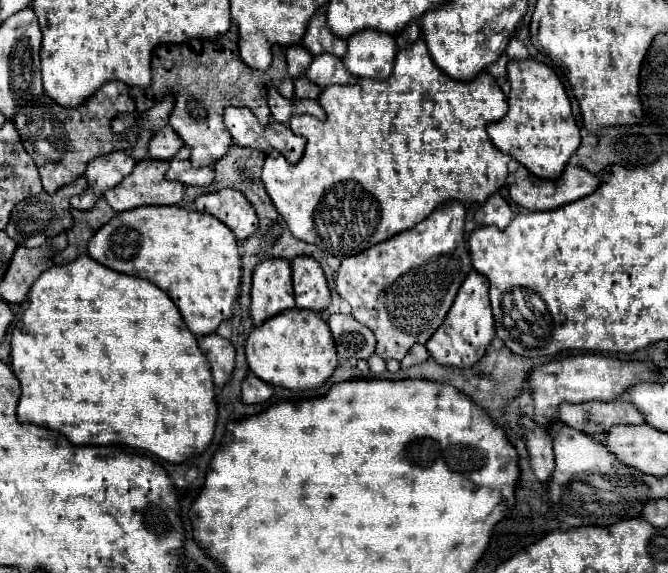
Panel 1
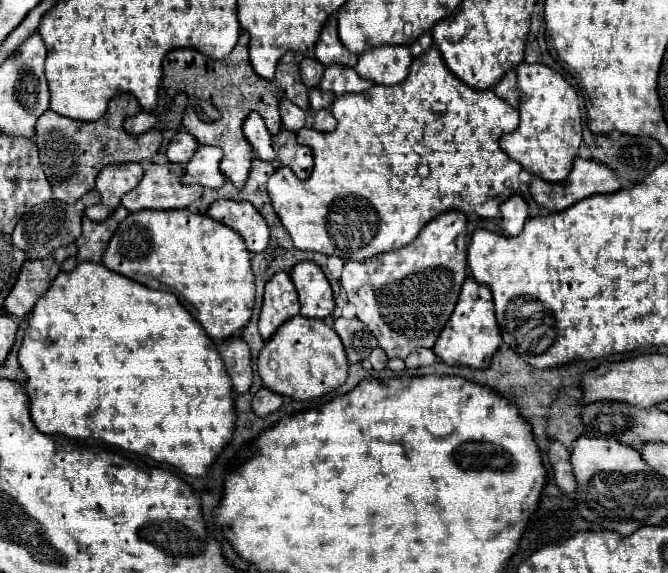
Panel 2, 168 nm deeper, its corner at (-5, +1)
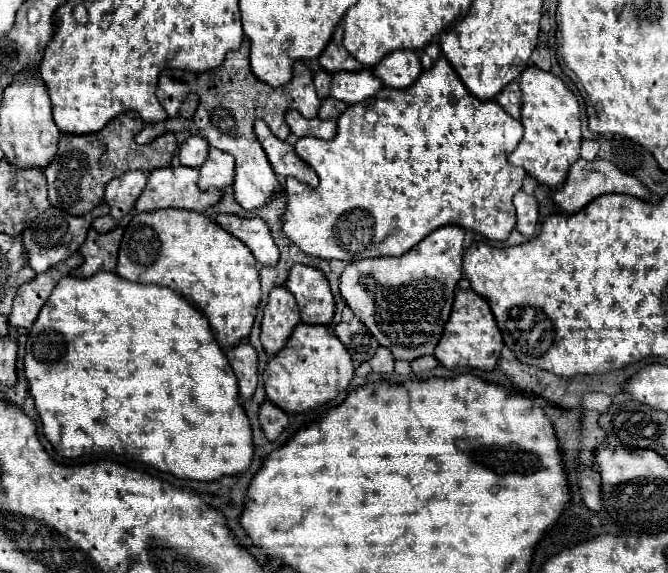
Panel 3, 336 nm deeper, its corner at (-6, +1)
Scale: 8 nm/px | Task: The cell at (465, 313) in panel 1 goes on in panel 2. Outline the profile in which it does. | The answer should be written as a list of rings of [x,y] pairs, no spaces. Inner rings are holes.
[[[467,277],[461,287],[459,301],[453,309],[453,315],[449,317],[447,325],[443,327],[443,333],[439,335],[439,341],[435,343],[433,351],[447,365],[465,365],[465,367],[475,367],[475,369],[487,369],[493,359],[493,353],[499,349],[499,345],[501,345],[501,333],[499,333],[499,325],[495,319],[491,291],[487,289],[487,285],[481,285],[473,277]]]

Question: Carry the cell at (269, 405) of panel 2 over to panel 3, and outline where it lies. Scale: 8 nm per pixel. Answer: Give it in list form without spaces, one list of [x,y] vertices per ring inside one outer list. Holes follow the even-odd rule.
[[[264,401],[260,405],[260,413],[258,413],[258,421],[262,431],[266,433],[266,437],[270,441],[276,441],[278,435],[282,433],[282,429],[288,425],[288,413],[282,411],[280,407],[276,407],[270,401]]]

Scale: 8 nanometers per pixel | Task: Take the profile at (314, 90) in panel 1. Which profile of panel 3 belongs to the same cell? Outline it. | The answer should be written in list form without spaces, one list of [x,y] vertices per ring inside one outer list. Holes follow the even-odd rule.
[[[326,97],[322,99],[322,105],[320,105],[320,111],[318,111],[318,117],[320,119],[336,119],[348,105],[342,103],[342,101],[336,101],[334,97]]]

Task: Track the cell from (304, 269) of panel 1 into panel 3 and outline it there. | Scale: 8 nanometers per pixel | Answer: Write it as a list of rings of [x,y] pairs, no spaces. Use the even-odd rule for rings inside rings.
[[[294,265],[286,289],[296,297],[304,323],[328,325],[332,321],[336,305],[324,273],[308,265]]]

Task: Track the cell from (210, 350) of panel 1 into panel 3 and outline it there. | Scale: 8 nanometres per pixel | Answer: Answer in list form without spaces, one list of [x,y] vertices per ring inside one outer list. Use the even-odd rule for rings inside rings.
[[[250,343],[234,345],[226,351],[226,357],[238,377],[238,389],[242,399],[250,399],[258,383],[258,355]]]

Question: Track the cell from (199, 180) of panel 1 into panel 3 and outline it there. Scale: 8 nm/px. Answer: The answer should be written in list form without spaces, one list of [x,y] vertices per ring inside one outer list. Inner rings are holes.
[[[210,149],[208,159],[200,167],[198,187],[206,191],[210,187],[224,189],[224,187],[232,185],[232,169],[234,169],[234,157],[230,153]]]

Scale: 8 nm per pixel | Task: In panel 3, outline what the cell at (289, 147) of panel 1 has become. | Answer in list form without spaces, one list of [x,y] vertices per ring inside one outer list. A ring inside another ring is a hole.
[[[256,119],[254,133],[256,133],[262,149],[266,151],[268,161],[270,161],[274,173],[278,173],[282,177],[296,177],[298,181],[302,181],[302,183],[306,183],[310,187],[318,185],[316,171],[306,161],[302,161],[296,155],[292,143],[280,141],[278,137],[274,137],[270,127],[262,119]]]

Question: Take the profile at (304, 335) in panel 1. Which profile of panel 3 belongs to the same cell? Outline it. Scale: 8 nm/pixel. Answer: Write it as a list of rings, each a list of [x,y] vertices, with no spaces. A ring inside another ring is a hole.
[[[298,323],[284,349],[266,363],[262,377],[268,401],[288,413],[302,413],[336,399],[350,385],[352,375],[352,359],[344,345],[336,341],[336,335],[332,335],[324,325]]]

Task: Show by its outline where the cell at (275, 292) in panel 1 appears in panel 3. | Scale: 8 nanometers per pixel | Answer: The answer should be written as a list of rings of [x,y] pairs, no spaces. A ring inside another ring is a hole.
[[[274,287],[264,307],[260,335],[262,347],[268,355],[278,353],[286,345],[296,323],[300,323],[300,313],[294,295],[286,287]]]

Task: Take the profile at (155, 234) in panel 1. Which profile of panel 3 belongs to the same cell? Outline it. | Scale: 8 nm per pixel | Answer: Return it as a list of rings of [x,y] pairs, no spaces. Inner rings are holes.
[[[182,209],[136,213],[122,235],[116,273],[134,283],[170,287],[188,299],[208,319],[222,349],[250,335],[262,295],[256,259],[244,243],[202,213]]]

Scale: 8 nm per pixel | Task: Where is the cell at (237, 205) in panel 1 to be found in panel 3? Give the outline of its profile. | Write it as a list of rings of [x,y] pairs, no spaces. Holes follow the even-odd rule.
[[[222,213],[216,217],[216,223],[232,233],[236,239],[240,239],[256,257],[258,263],[262,265],[276,265],[278,261],[278,247],[272,241],[268,225],[260,221],[258,217],[254,219],[244,219],[232,213]]]

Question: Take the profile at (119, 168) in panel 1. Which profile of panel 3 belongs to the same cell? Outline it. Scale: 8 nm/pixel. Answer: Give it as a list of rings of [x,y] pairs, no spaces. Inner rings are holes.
[[[128,171],[120,177],[114,177],[106,185],[106,193],[104,193],[104,199],[110,207],[110,213],[104,217],[96,217],[92,221],[92,227],[96,227],[98,233],[112,231],[118,225],[118,221],[126,213],[130,213],[136,197],[140,197],[144,185],[146,185],[146,173],[144,171]]]

